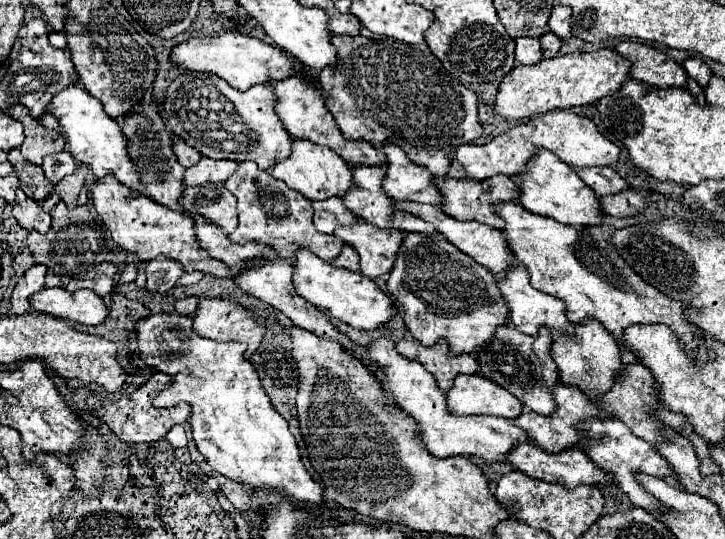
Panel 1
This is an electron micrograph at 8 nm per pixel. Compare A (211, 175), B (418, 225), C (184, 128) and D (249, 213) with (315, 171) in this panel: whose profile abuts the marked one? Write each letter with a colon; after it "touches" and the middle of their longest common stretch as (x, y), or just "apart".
A: apart
B: touches (352, 181)
C: touches (285, 158)
D: touches (288, 186)

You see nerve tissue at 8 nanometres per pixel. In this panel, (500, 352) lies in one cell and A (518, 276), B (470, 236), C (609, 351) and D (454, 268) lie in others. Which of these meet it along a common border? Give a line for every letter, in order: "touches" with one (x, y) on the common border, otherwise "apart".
A: touches (531, 335)
B: apart
C: touches (553, 359)
D: touches (491, 338)

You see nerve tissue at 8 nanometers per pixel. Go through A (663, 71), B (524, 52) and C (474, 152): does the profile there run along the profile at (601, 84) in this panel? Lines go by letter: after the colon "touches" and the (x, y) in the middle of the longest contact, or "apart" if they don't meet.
A: touches (625, 59)
B: touches (529, 65)
C: touches (548, 111)

